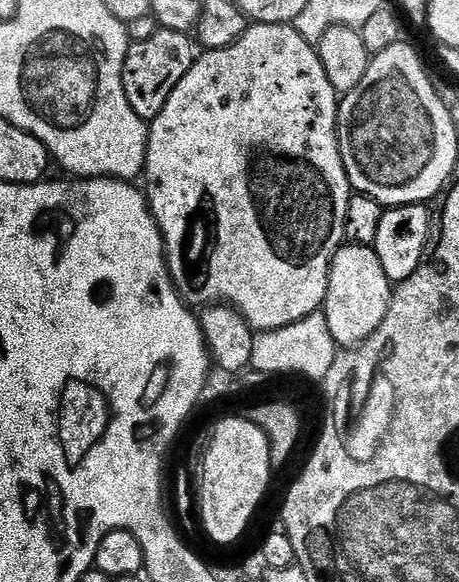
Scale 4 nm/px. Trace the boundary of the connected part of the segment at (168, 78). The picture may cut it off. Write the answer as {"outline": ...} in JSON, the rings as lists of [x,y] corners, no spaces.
{"outline":[[[157,28],[150,40],[129,45],[122,80],[126,88],[126,100],[130,100],[130,108],[134,108],[140,118],[151,120],[158,116],[158,112],[162,112],[162,108],[166,108],[170,92],[174,92],[174,88],[178,88],[178,80],[190,72],[194,61],[192,46],[193,39],[185,31],[163,28]]]}

